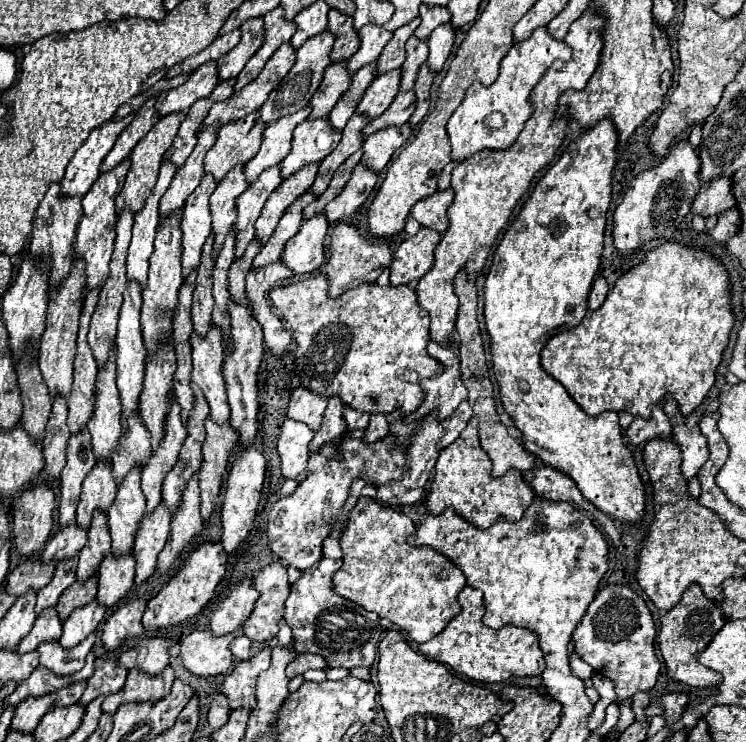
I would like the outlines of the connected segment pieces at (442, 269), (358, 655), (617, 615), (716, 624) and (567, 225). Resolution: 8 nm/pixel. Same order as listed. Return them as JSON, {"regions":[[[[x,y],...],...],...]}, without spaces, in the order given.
{"regions":[[[[589,7],[571,27],[565,35],[565,43],[573,51],[573,59],[563,65],[563,69],[553,69],[539,79],[539,83],[533,89],[531,103],[535,105],[533,115],[527,119],[523,131],[519,133],[517,141],[507,149],[499,151],[499,155],[479,155],[475,163],[463,163],[463,167],[455,167],[451,173],[451,189],[455,191],[455,201],[449,207],[449,229],[441,237],[439,245],[435,247],[435,263],[421,277],[421,281],[415,287],[417,301],[421,307],[425,307],[431,315],[431,339],[439,345],[447,345],[451,339],[451,333],[455,329],[457,319],[457,307],[459,301],[453,293],[453,279],[459,271],[465,271],[469,279],[475,279],[483,265],[485,257],[491,249],[491,245],[497,239],[497,233],[507,225],[509,215],[517,201],[527,193],[533,177],[537,171],[541,171],[555,155],[559,145],[563,143],[566,129],[569,126],[568,117],[559,117],[557,107],[559,97],[567,89],[583,89],[597,69],[599,55],[603,49],[603,37],[601,27],[605,19],[603,15],[595,13],[593,7]]],[[[321,559],[317,567],[303,571],[301,579],[291,587],[291,595],[285,601],[285,619],[287,625],[293,629],[293,647],[297,653],[319,653],[325,657],[327,665],[331,667],[371,667],[375,661],[375,651],[377,645],[381,641],[381,625],[379,625],[379,617],[375,613],[367,613],[363,611],[363,607],[339,597],[333,589],[333,575],[339,571],[341,567],[341,559]]],[[[607,585],[591,601],[587,615],[573,635],[575,651],[597,673],[615,681],[619,701],[639,691],[651,691],[661,663],[655,655],[655,623],[645,601],[625,585]]],[[[691,585],[685,591],[683,599],[671,611],[667,611],[663,615],[661,631],[659,631],[659,649],[661,649],[661,655],[663,655],[665,665],[667,665],[667,675],[673,681],[679,681],[679,683],[689,685],[689,687],[705,689],[705,687],[719,685],[721,677],[717,675],[717,671],[703,667],[697,661],[697,655],[707,649],[707,645],[711,643],[715,633],[725,625],[725,617],[723,617],[721,605],[711,603],[709,599],[703,599],[701,595],[703,595],[701,587]]],[[[609,117],[595,123],[571,141],[561,153],[561,159],[537,181],[533,193],[521,207],[515,221],[507,227],[495,249],[501,257],[495,275],[487,275],[483,287],[485,329],[491,337],[493,375],[499,383],[503,411],[513,419],[513,425],[523,435],[523,447],[539,457],[547,467],[555,467],[571,477],[583,497],[615,521],[639,521],[645,509],[645,489],[639,479],[631,451],[621,439],[619,415],[609,411],[589,417],[565,391],[565,387],[547,375],[541,367],[541,351],[547,341],[563,327],[579,325],[587,313],[587,295],[601,263],[605,213],[611,199],[611,171],[617,163],[617,129]]]]}

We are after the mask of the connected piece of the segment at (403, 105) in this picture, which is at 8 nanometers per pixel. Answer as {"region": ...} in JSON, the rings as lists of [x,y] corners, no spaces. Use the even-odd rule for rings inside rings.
{"region":[[[399,91],[395,101],[389,105],[389,109],[381,117],[373,119],[365,127],[363,133],[367,137],[367,135],[371,135],[371,133],[375,133],[379,129],[385,129],[385,127],[393,127],[393,125],[401,127],[403,123],[409,121],[413,111],[415,111],[415,91]]]}

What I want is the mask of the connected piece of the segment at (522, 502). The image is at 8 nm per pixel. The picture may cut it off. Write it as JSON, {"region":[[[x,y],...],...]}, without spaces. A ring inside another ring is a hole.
{"region":[[[471,417],[461,437],[439,453],[425,503],[427,513],[439,515],[451,507],[457,515],[467,519],[467,523],[479,529],[489,529],[497,521],[519,521],[535,495],[531,493],[531,487],[527,487],[519,471],[509,471],[499,479],[491,477],[491,461],[479,445],[477,425],[479,423]]]}

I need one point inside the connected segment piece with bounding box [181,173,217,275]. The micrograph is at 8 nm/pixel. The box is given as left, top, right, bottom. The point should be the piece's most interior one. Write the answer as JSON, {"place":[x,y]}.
{"place":[196,224]}

